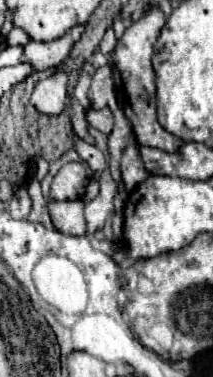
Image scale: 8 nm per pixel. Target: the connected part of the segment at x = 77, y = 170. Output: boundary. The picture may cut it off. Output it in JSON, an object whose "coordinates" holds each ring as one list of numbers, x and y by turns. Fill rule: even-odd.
{"coordinates":[[81,162,65,164,51,182,51,198,53,200,79,200,85,194,89,184,87,172]]}

